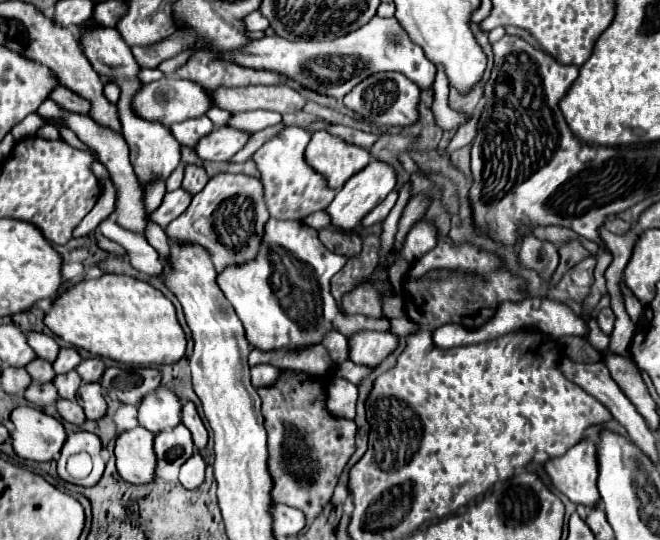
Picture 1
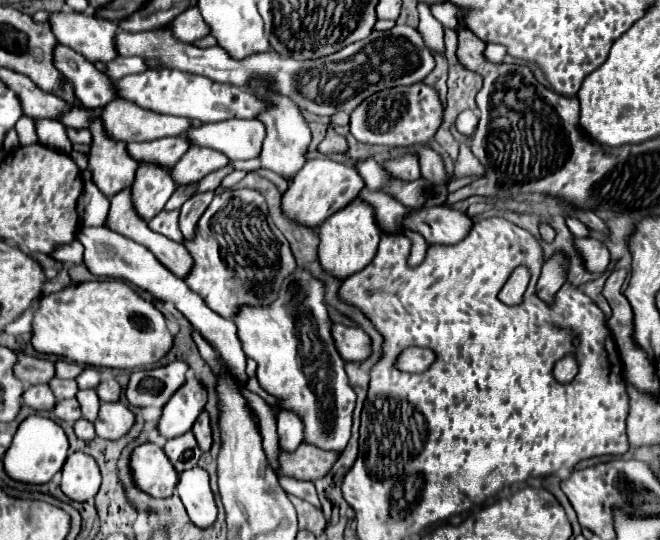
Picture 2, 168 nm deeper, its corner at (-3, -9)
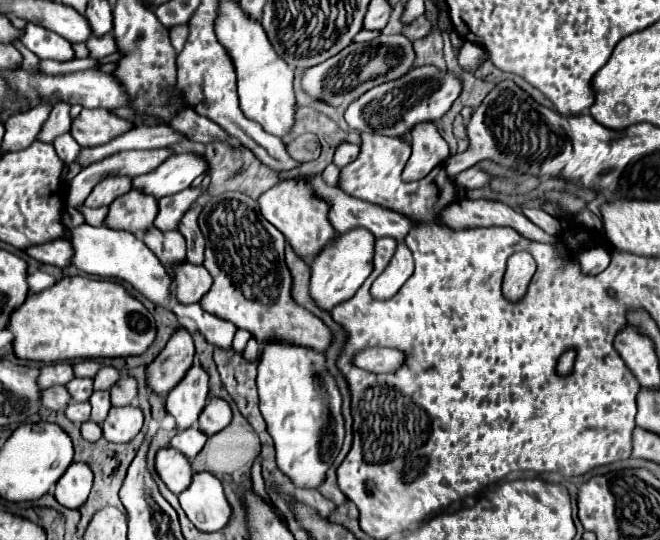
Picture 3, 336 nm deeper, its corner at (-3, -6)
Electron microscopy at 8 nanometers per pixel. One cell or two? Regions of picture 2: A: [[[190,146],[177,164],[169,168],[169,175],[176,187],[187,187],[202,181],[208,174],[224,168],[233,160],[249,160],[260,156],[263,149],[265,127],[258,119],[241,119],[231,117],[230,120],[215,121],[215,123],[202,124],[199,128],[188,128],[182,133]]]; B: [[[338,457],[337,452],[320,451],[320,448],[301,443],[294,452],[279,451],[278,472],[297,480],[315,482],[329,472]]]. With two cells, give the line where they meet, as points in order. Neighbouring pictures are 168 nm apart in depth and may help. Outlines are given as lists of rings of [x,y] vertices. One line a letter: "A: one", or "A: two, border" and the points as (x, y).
A: two, border (190, 145), (210, 147), (218, 151), (228, 161)
B: one

